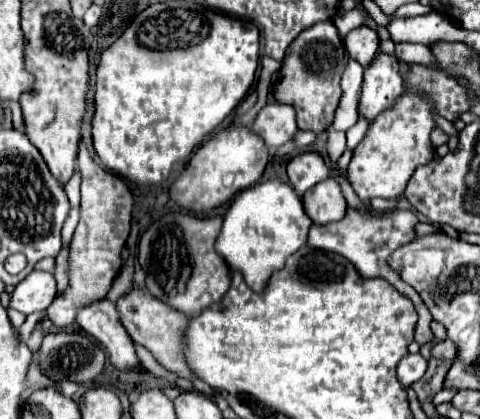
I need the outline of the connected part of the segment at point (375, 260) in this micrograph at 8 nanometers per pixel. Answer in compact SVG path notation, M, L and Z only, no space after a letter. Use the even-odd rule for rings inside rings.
M348 208L346 216L336 222L336 224L328 224L328 226L318 226L318 224L312 224L310 232L308 232L308 244L312 248L320 248L320 250L328 250L328 252L336 252L340 256L344 256L346 260L350 260L358 274L366 280L370 278L384 278L388 280L400 294L404 294L406 298L412 300L416 312L418 312L418 322L416 322L416 330L414 330L414 340L418 344L426 344L426 342L432 342L434 340L434 334L430 332L430 322L432 322L432 316L428 312L428 308L422 304L418 292L414 292L412 286L408 286L406 282L402 282L402 278L390 270L390 266L386 264L386 258L390 252L394 252L396 248L400 248L402 244L414 240L414 226L418 222L418 216L410 210L402 210L402 208L396 208L394 212L388 212L388 214L376 214L376 212L370 212L370 214L360 214L352 208Z

